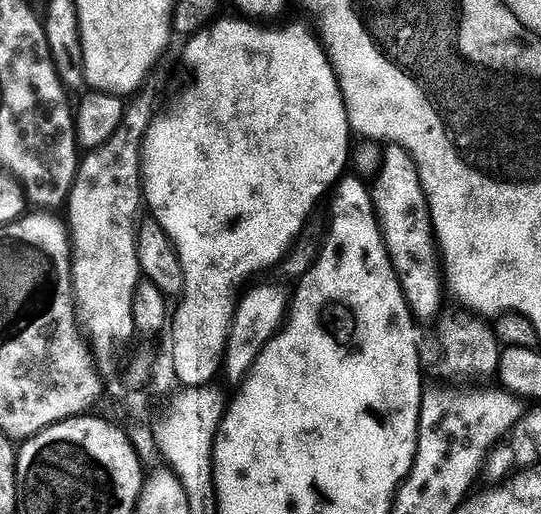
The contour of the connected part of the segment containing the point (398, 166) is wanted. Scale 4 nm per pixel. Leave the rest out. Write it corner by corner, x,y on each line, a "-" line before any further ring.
388,144
386,149
389,150
389,157
381,157
385,171
377,171
381,174
381,179
373,179
369,185
375,215
379,218
391,262
408,302
415,307
427,305
431,297
444,292
445,277
441,272
433,231
429,226
426,197
419,183
415,160
410,153
406,153
399,145

